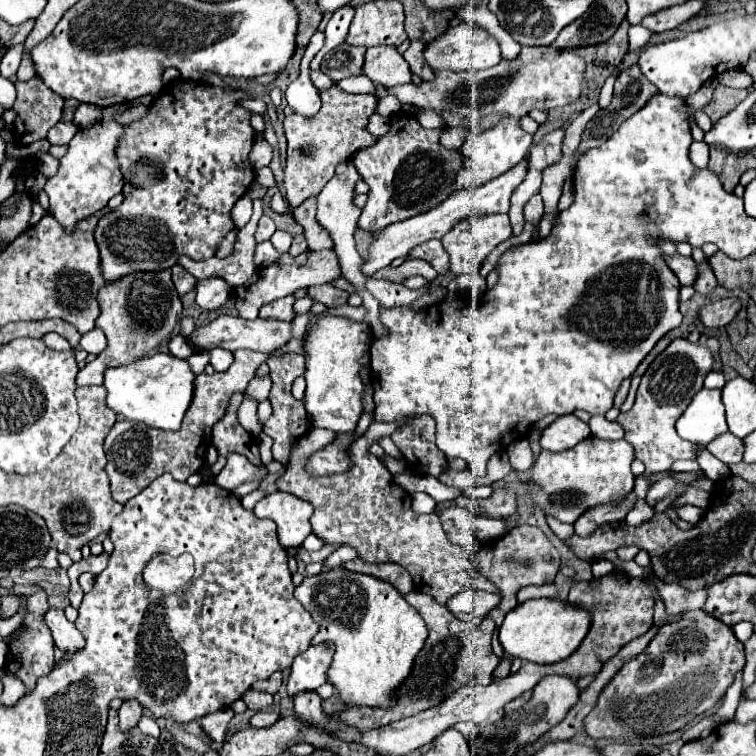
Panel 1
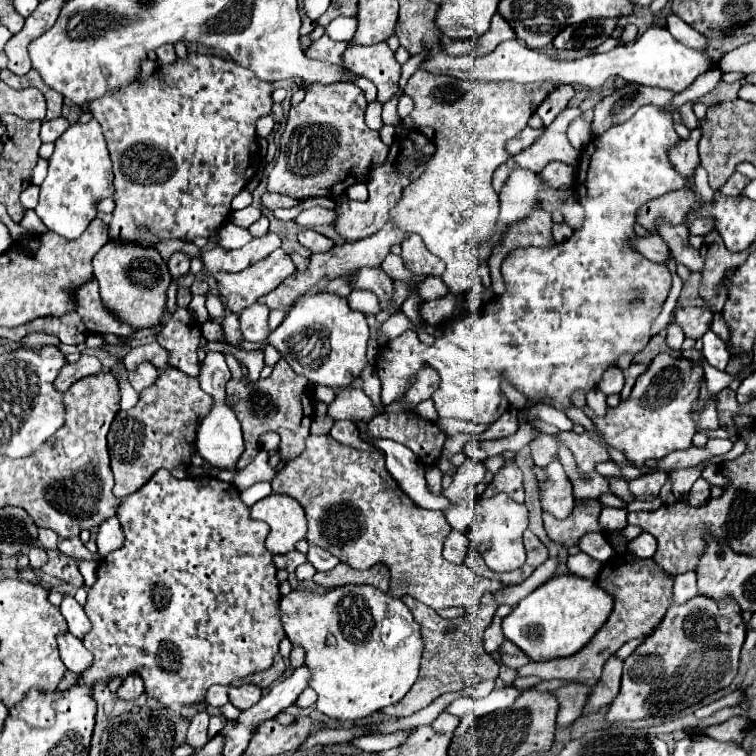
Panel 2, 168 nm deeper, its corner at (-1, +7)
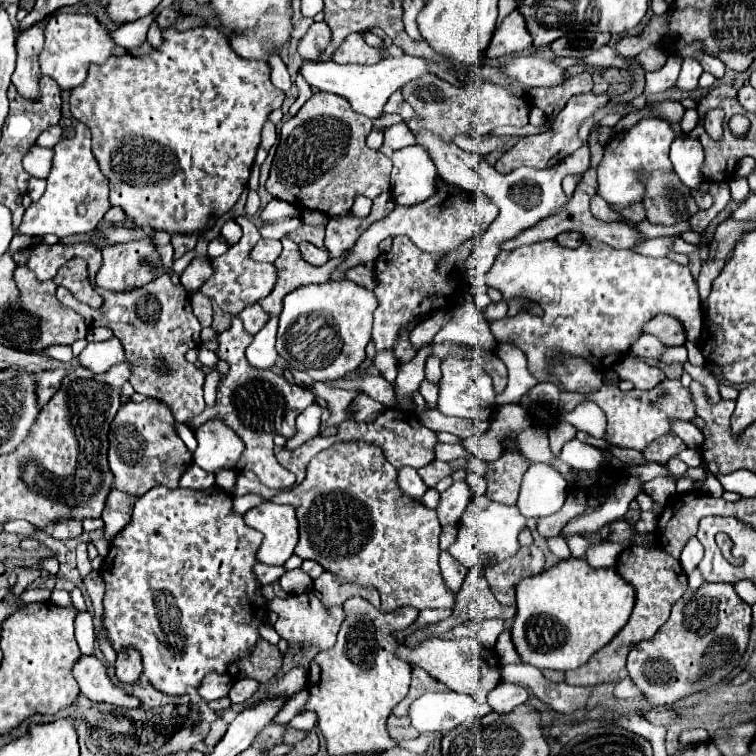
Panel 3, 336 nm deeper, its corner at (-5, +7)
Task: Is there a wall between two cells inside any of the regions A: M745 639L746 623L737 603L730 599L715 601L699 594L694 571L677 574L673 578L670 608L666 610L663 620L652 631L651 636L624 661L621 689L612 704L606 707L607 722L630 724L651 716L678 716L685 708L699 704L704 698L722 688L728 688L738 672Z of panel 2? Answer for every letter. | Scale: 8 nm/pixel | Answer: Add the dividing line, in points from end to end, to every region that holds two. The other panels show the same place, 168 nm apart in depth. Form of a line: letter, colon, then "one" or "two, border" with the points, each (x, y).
A: two, border (698, 594), (683, 603), (670, 605)

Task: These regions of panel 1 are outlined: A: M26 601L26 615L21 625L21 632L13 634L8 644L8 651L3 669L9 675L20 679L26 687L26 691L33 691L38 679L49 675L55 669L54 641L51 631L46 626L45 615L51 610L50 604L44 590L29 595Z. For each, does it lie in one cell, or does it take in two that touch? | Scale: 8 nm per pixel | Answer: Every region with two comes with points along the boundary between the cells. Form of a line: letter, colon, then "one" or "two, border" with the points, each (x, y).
A: one

